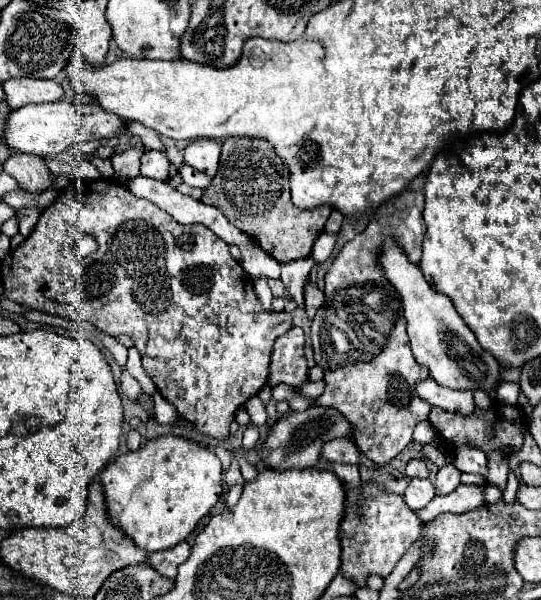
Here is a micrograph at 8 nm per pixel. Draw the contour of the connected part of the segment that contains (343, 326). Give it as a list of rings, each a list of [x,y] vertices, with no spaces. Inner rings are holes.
[[[407,191],[399,199],[391,199],[383,209],[375,213],[363,233],[359,233],[353,241],[343,245],[339,255],[333,259],[327,275],[325,275],[325,303],[319,307],[313,325],[311,339],[315,351],[315,363],[325,369],[325,393],[315,399],[315,405],[335,407],[347,415],[351,425],[355,427],[355,443],[359,451],[377,465],[387,465],[399,451],[403,451],[413,439],[415,427],[429,417],[431,405],[425,399],[419,399],[415,393],[415,385],[419,381],[429,379],[429,369],[419,365],[409,349],[405,319],[403,319],[403,303],[397,289],[385,279],[383,269],[379,267],[379,251],[383,249],[385,239],[393,239],[399,243],[403,251],[407,251],[407,259],[411,263],[419,263],[421,259],[421,241],[425,235],[425,223],[421,217],[423,211],[423,193]],[[331,319],[339,319],[337,325]]]

